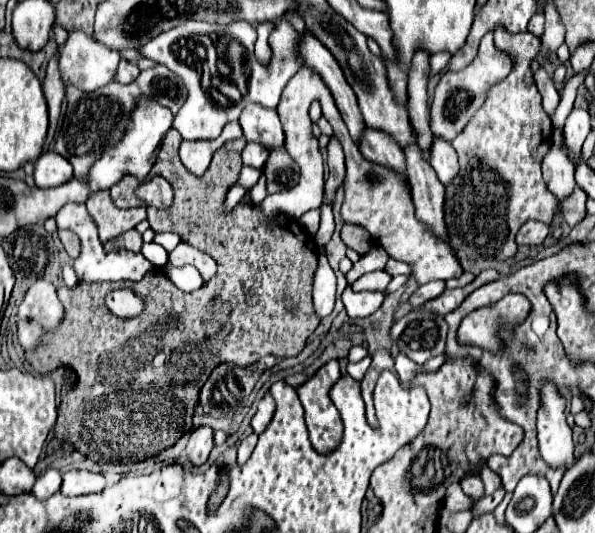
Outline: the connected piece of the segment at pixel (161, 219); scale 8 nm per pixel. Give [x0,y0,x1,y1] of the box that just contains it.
[26,129,320,463]

